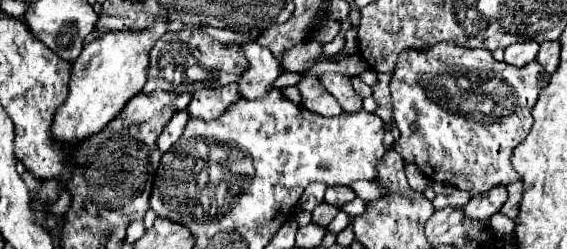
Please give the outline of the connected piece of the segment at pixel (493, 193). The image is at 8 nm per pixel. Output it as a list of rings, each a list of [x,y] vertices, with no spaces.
[[[495,187],[487,195],[475,195],[469,199],[469,203],[463,207],[465,215],[469,219],[477,221],[487,221],[493,213],[497,213],[507,199],[507,189],[505,187]]]

